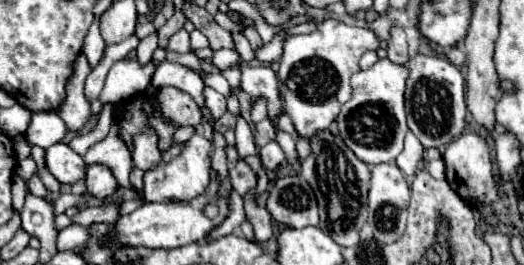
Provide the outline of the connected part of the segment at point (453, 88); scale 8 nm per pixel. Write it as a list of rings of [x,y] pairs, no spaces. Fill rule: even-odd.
[[[416,55],[408,61],[408,81],[406,81],[406,119],[410,131],[420,139],[420,143],[430,147],[444,147],[452,139],[460,137],[466,127],[466,101],[464,101],[464,77],[462,73],[442,57]]]

